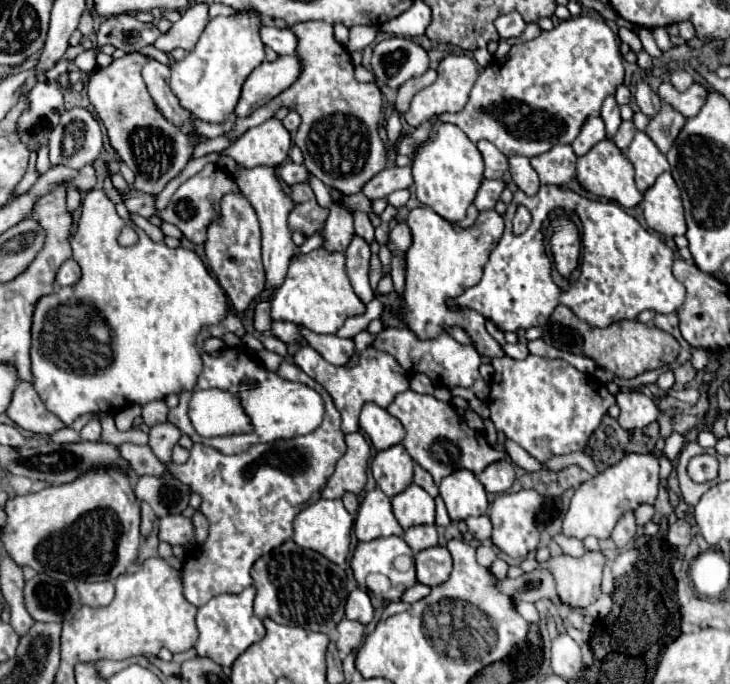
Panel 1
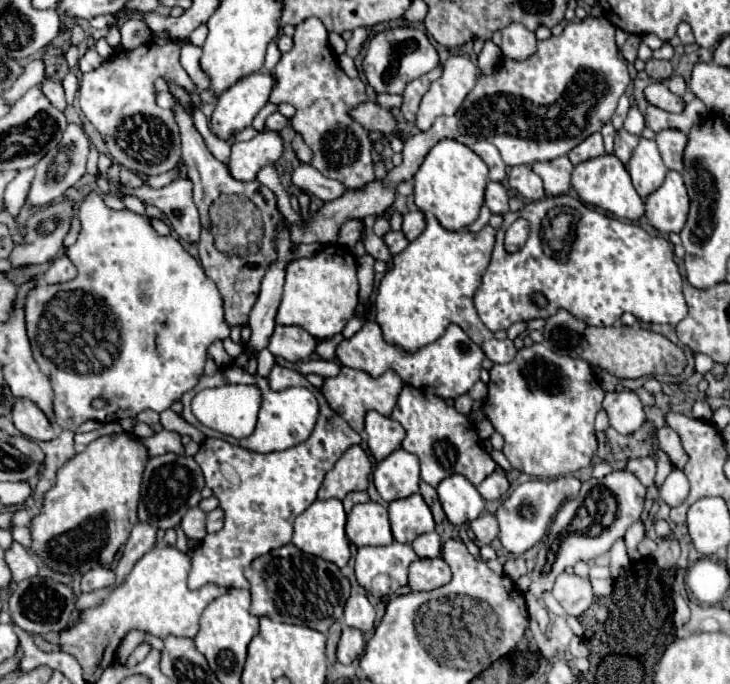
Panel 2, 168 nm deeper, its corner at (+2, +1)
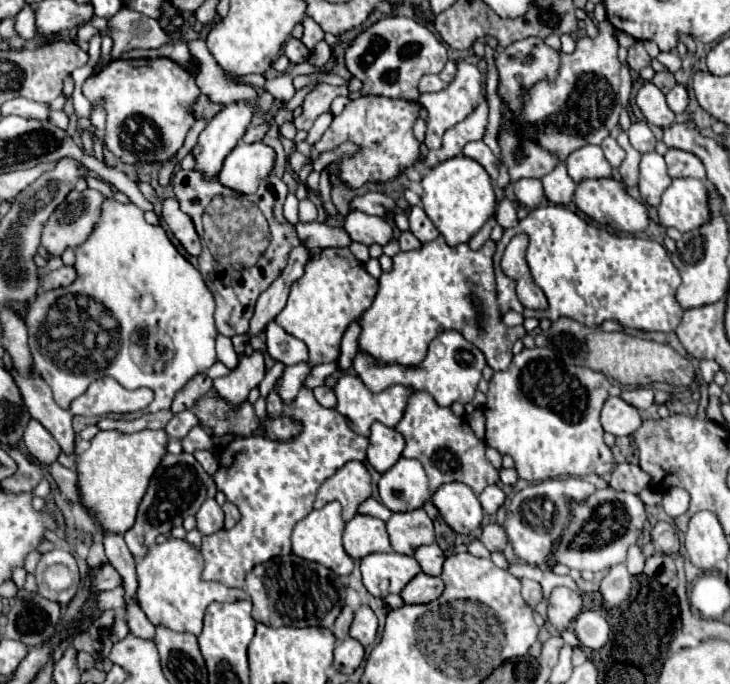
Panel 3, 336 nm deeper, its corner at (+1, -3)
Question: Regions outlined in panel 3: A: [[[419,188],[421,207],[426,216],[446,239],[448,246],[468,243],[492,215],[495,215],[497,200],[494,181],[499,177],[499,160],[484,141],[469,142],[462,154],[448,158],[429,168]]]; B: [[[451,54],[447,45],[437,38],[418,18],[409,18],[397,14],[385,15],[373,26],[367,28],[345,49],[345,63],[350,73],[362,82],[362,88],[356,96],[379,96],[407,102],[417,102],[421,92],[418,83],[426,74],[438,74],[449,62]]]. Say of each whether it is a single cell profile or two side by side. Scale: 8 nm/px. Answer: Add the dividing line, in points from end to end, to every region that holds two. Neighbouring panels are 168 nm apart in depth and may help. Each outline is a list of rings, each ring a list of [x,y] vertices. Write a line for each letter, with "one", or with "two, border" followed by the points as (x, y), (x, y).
A: two, border (461, 154), (477, 161), (493, 182)
B: one

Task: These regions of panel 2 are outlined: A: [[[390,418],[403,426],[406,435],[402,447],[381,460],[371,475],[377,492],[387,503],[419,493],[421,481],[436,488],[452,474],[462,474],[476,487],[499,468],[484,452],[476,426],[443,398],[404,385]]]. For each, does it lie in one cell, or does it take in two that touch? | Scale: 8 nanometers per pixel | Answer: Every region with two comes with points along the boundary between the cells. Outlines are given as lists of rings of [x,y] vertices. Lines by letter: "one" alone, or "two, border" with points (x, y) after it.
A: two, border (402, 447), (418, 458), (421, 480)

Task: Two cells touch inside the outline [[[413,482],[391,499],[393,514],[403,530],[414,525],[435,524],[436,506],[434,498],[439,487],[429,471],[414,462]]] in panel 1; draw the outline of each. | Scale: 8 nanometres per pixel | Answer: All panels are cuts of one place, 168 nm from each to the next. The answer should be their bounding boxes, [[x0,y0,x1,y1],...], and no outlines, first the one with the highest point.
[[413,462,439,497],[390,482,436,530]]

